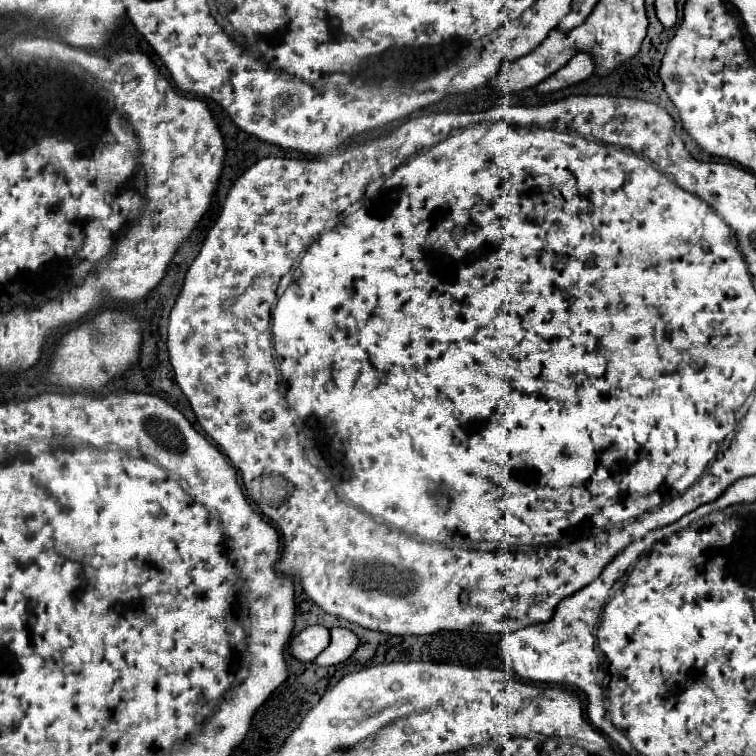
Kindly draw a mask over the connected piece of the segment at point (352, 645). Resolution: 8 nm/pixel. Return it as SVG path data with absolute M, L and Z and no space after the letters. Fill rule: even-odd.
M332 628L330 630L330 646L314 660L320 666L334 666L348 660L358 648L358 636L348 628Z

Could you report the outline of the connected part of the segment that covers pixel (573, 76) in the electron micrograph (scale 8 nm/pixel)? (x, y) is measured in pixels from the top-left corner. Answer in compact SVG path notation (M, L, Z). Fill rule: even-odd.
M578 52L574 54L574 58L562 66L556 74L552 74L550 78L546 78L544 82L540 82L536 86L538 92L554 92L554 90L560 90L560 88L566 88L566 86L572 86L576 82L582 82L586 78L590 78L596 70L596 62L590 54L586 52Z

